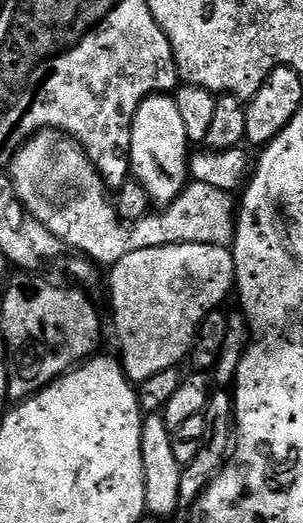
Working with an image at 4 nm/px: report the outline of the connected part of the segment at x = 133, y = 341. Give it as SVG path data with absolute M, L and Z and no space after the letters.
M169 244L148 250L136 250L109 269L110 308L114 311L114 332L122 347L120 363L127 380L135 385L144 383L160 370L179 367L185 356L191 355L196 343L198 327L210 312L221 309L226 295L236 288L234 254L229 247L211 244Z

